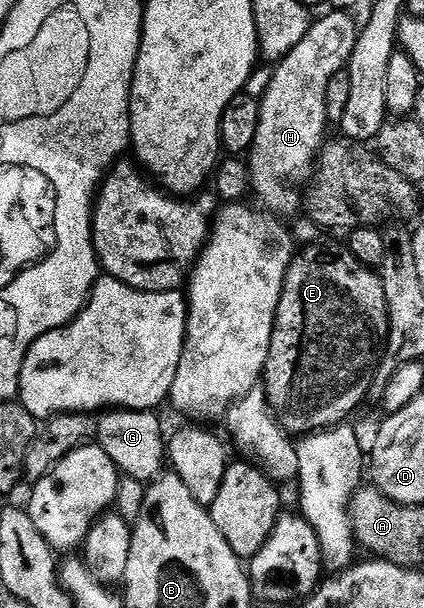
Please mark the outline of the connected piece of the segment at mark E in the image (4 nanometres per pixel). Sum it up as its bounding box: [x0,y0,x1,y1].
[264,240,388,436]

